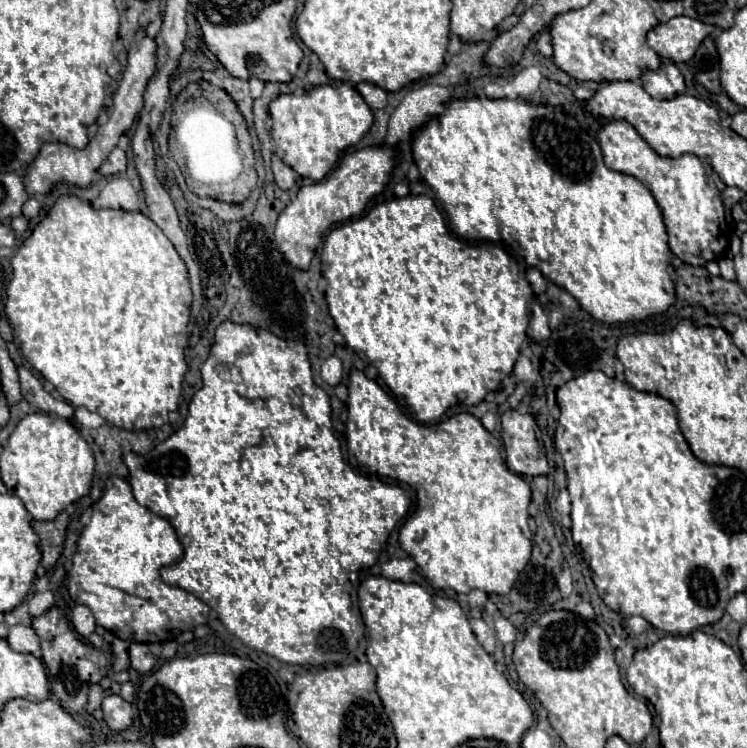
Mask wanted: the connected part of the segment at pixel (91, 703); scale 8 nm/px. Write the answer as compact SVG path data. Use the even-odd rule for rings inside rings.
M92 684L92 686L90 686L90 694L88 694L88 706L86 706L86 712L92 714L96 708L100 708L102 698L104 698L102 688L100 688L98 684Z

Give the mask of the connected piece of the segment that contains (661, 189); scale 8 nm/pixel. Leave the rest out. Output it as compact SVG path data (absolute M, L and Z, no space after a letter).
M626 120L608 122L602 128L598 142L604 154L604 164L610 170L638 178L652 192L664 214L670 238L668 244L674 256L678 256L684 264L704 266L706 262L716 260L728 248L730 228L726 210L720 192L712 178L706 174L700 158L694 154L682 154L680 158L658 156Z

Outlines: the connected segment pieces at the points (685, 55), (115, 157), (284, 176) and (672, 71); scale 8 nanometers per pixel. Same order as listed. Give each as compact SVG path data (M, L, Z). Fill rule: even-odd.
M676 16L648 32L648 46L672 62L688 62L702 40L714 32L716 28L712 24L690 16Z
M114 148L112 154L106 158L106 162L100 166L100 172L104 176L110 176L110 174L120 174L126 170L126 154L122 148Z
M278 156L272 158L272 174L282 190L290 190L296 184L296 172L290 166L286 166Z
M662 62L660 70L652 72L646 70L642 74L642 86L648 90L648 94L652 98L676 98L678 94L686 92L686 84L684 84L684 76L680 74L680 70L672 64L672 62Z

